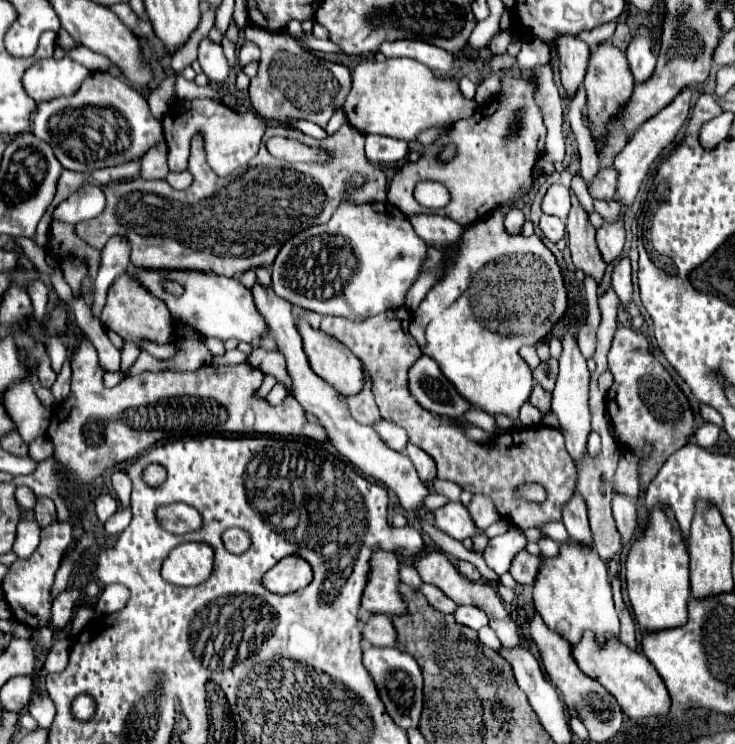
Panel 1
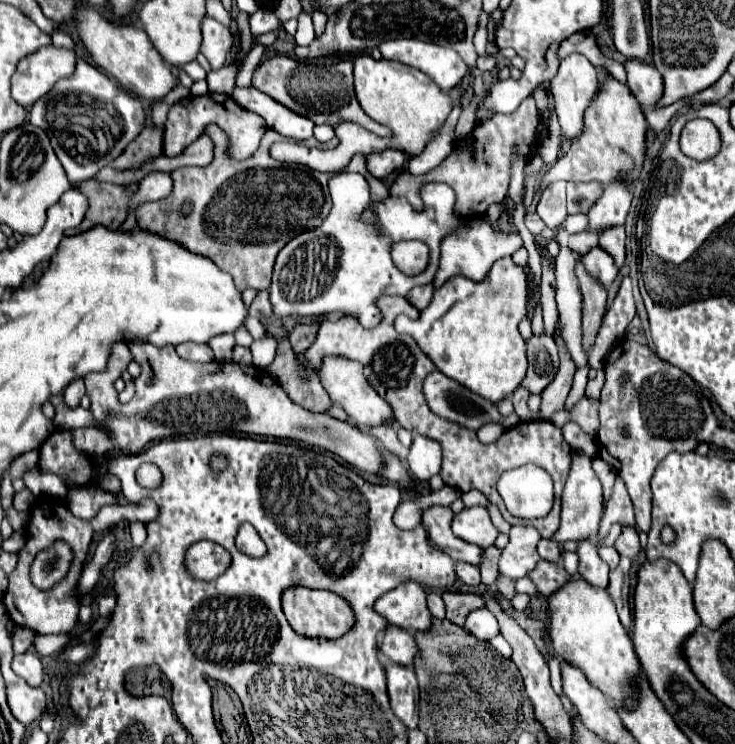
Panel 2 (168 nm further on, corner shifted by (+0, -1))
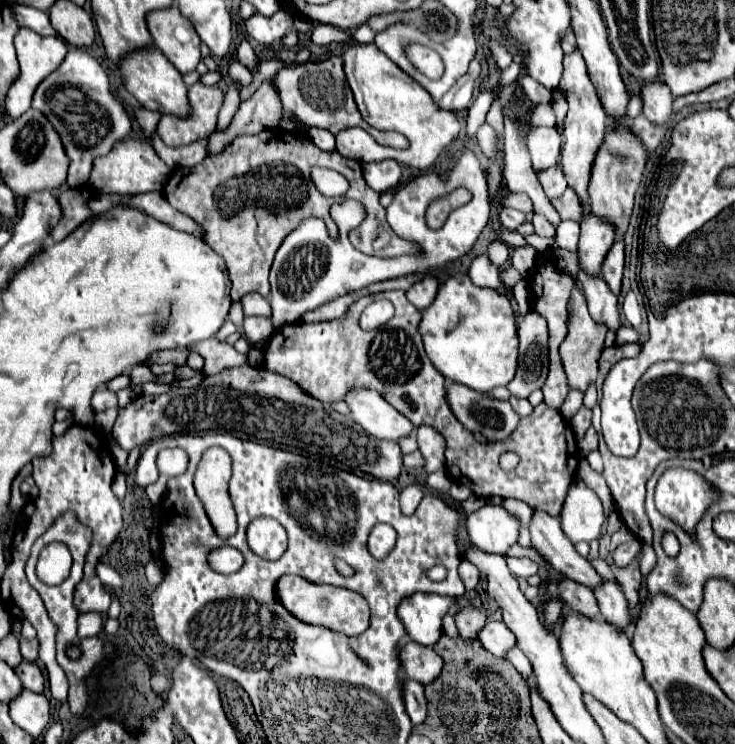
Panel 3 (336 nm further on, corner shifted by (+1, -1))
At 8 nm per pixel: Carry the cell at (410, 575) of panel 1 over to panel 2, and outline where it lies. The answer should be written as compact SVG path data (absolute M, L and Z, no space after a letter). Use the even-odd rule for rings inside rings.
M426 591L426 601L428 601L428 607L430 607L430 613L438 619L444 619L444 601L442 601L440 593Z

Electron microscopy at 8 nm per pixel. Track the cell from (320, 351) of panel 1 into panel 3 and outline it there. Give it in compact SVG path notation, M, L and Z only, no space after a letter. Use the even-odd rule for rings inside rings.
M357 389L351 391L345 399L351 407L353 419L369 433L379 439L395 441L413 435L413 423L405 419L397 409L389 407L389 403L377 395L377 391Z

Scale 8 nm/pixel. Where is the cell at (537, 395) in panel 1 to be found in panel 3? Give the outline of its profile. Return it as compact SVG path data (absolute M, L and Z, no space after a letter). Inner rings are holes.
M509 397L509 403L511 403L511 407L521 415L521 417L527 417L531 411L533 411L533 407L531 407L531 403L527 401L527 399L519 399L519 397Z

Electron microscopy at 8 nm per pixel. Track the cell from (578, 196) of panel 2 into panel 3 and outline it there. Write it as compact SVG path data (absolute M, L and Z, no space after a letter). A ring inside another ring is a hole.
M567 189L561 197L557 199L551 199L553 207L557 209L557 213L561 215L561 219L573 219L573 221L579 221L581 219L581 203L577 199L577 193Z

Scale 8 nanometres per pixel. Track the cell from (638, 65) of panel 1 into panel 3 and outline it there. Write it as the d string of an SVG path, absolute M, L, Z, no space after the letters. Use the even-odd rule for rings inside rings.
M661 81L645 83L645 87L641 91L641 99L643 99L643 113L651 123L655 123L655 125L671 123L675 97L671 95L671 91L665 83L661 83Z

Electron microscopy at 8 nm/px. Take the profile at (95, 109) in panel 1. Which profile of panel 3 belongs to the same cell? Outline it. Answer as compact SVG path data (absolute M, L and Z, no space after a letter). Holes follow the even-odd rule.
M69 47L61 67L41 81L33 95L31 107L47 115L69 151L71 165L65 179L69 187L85 185L93 167L93 159L107 155L113 145L125 139L131 131L131 117L125 105L113 95L107 73L87 51L79 47Z

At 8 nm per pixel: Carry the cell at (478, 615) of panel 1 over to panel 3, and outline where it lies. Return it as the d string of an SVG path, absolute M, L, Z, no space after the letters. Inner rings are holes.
M489 621L479 631L479 641L489 653L501 659L505 659L507 651L517 645L517 637L509 631L509 627L503 621Z

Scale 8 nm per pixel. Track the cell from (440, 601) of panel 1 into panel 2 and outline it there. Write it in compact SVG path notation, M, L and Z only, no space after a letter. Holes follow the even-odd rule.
M444 591L442 593L444 605L446 605L446 619L456 623L456 625L464 625L466 613L472 609L480 609L484 607L482 597L474 595L474 593L456 593L456 591Z

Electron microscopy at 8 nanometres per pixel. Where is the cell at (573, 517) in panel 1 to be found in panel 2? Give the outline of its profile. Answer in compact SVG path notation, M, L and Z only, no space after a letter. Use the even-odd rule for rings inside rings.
M582 539L582 541L578 541L576 553L580 557L578 573L588 583L592 583L596 587L606 587L608 585L608 563L602 561L602 557L598 555L596 543L592 543L590 539Z

